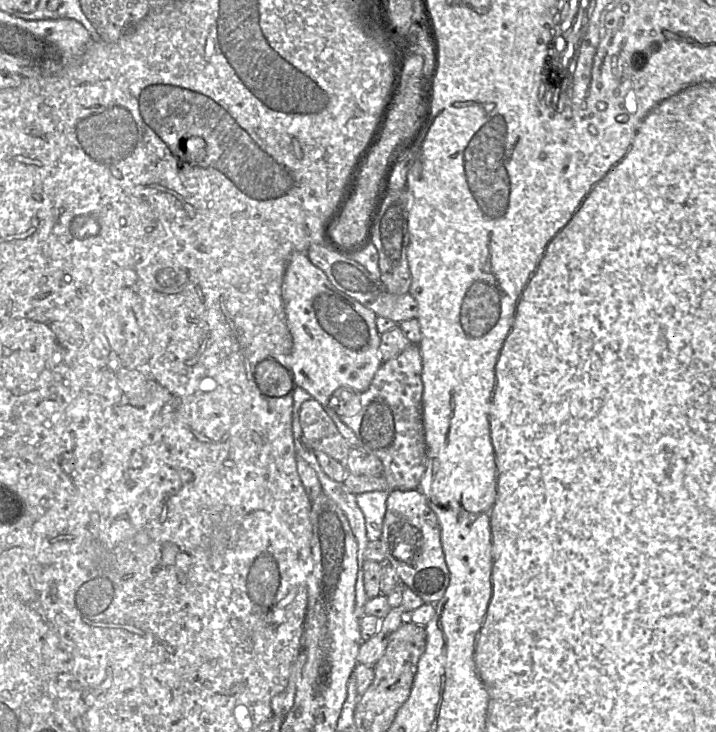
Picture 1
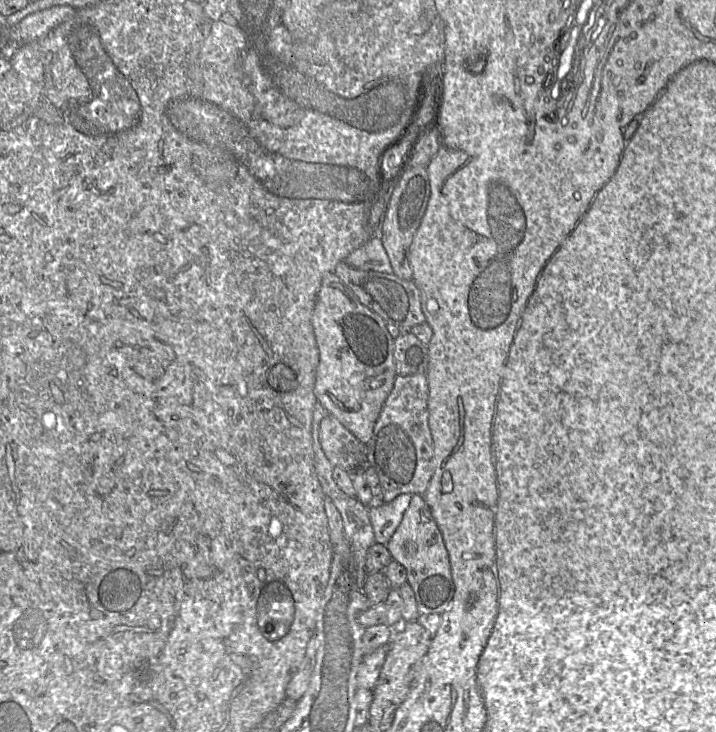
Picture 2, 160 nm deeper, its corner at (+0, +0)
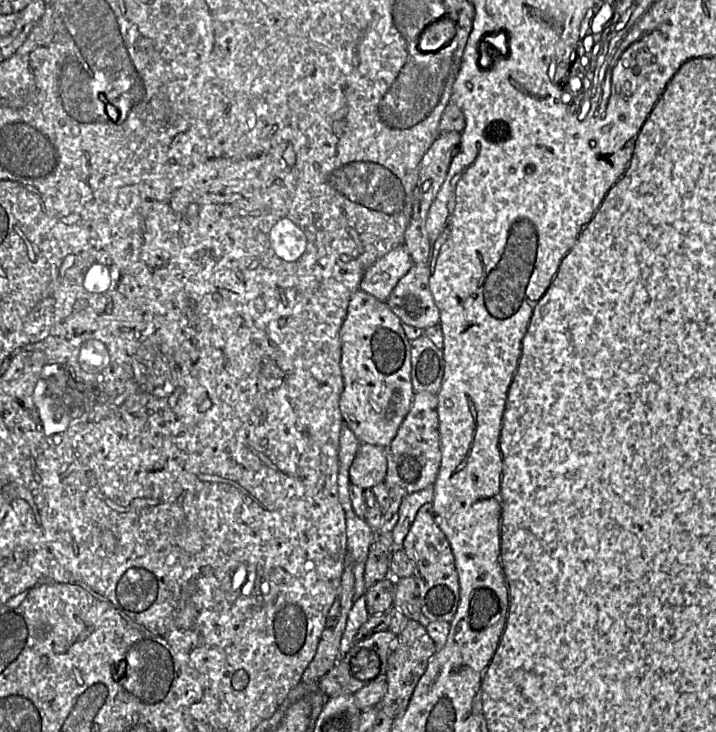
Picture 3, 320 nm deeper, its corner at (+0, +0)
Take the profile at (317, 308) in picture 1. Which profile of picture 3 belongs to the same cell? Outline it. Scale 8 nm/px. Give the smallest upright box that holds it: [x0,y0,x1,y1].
[339,289,415,449]

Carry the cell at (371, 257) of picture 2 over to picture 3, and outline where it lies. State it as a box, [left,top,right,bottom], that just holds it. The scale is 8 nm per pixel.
[359,245,413,302]

